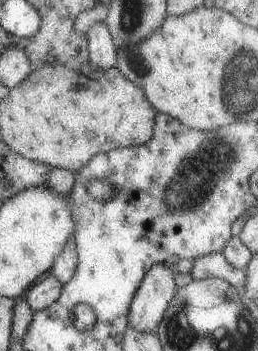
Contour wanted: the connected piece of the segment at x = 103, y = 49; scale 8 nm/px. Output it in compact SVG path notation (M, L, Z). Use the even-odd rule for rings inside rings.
M97 22L86 33L89 36L90 63L97 68L117 67L117 46L104 22Z

